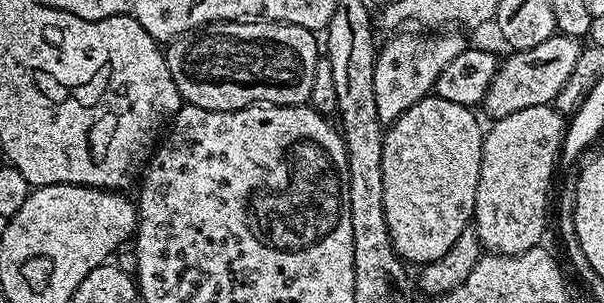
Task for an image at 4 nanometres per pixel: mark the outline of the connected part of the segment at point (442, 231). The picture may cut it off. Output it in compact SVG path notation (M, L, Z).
M429 95L418 103L414 103L414 107L410 107L410 111L406 111L398 120L387 126L382 147L382 207L386 211L386 227L390 231L394 251L405 263L413 261L416 267L423 267L429 265L431 261L442 259L442 255L446 255L446 251L450 251L450 247L454 247L454 239L458 239L458 235L462 235L462 231L469 228L470 222L473 220L472 212L478 195L478 171L482 171L482 143L485 135L485 130L482 125L480 129L480 121L474 113L471 108L458 103L450 103L449 100L435 95Z

